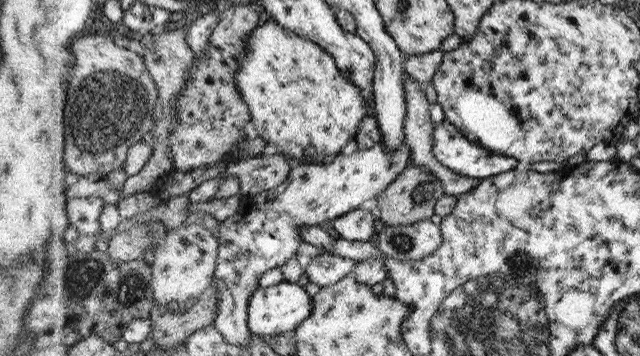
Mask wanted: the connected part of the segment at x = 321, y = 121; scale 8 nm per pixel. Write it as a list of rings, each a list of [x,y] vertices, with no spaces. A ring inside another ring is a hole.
[[[273,18],[264,23],[251,35],[247,46],[247,57],[241,63],[242,69],[236,76],[237,86],[252,108],[259,136],[265,138],[268,143],[275,144],[280,155],[303,162],[305,149],[311,146],[317,153],[314,163],[329,162],[339,156],[343,146],[358,133],[357,130],[367,114],[365,98],[361,96],[359,87],[343,75],[336,65],[335,58],[314,41],[285,29],[280,21],[275,21]]]

